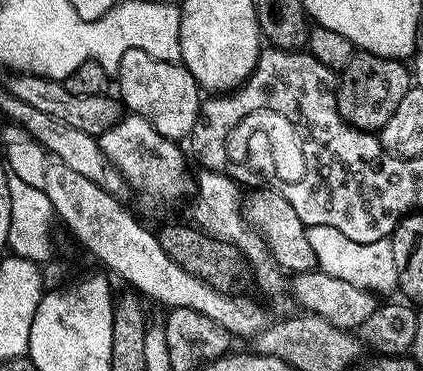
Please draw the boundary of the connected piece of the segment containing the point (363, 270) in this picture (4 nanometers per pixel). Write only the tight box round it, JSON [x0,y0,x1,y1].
[307,224,401,294]

